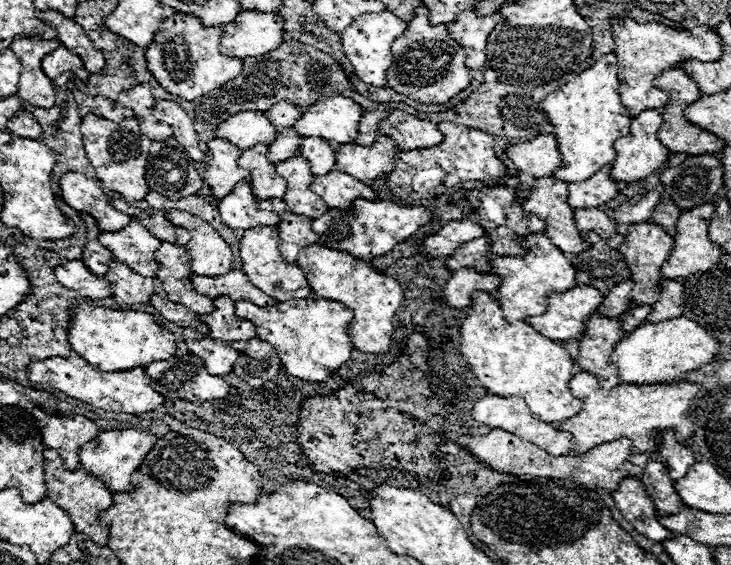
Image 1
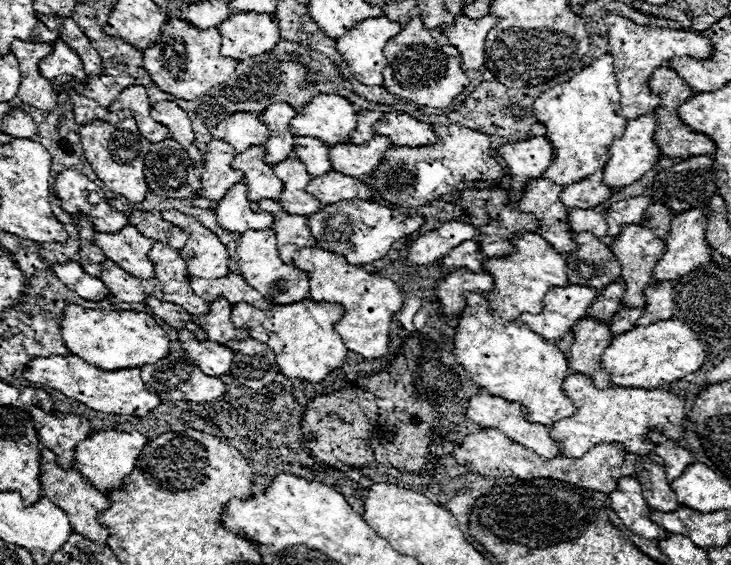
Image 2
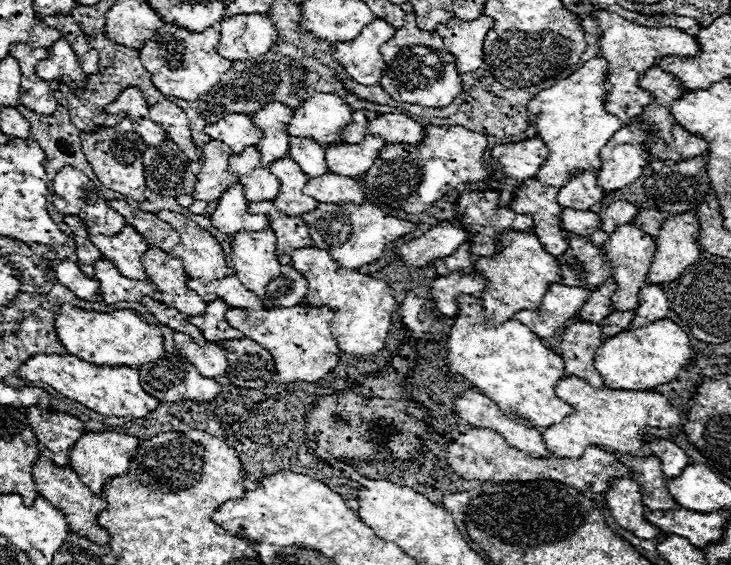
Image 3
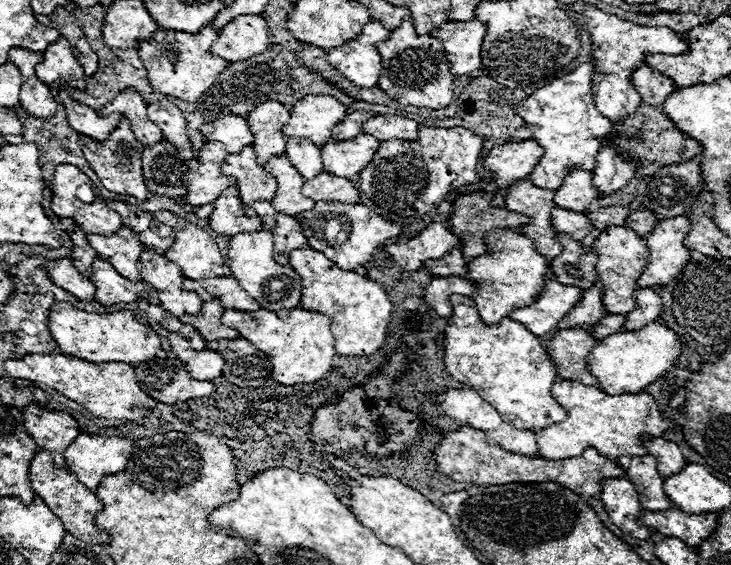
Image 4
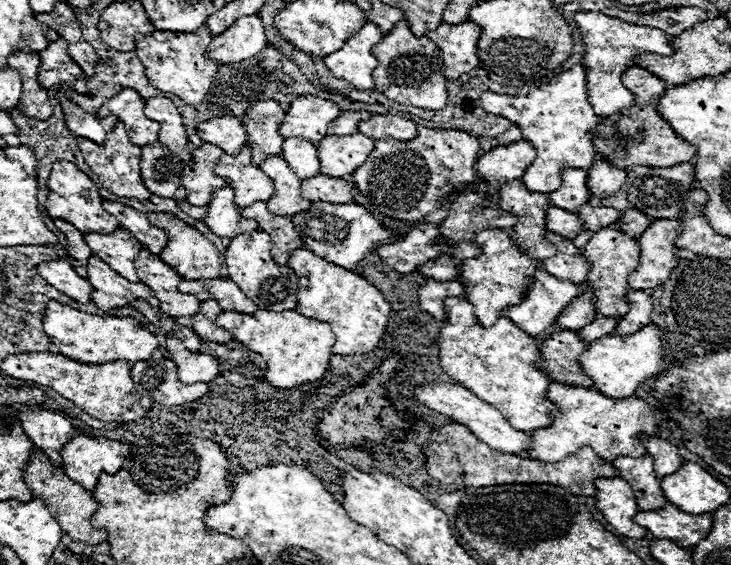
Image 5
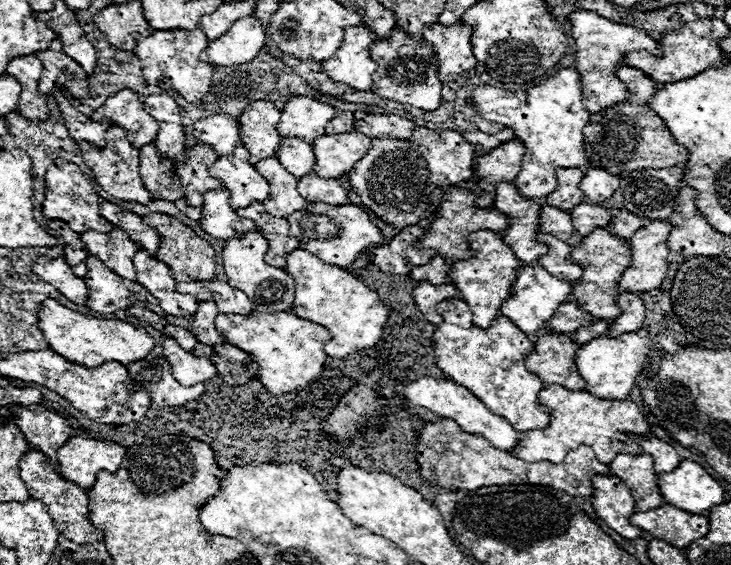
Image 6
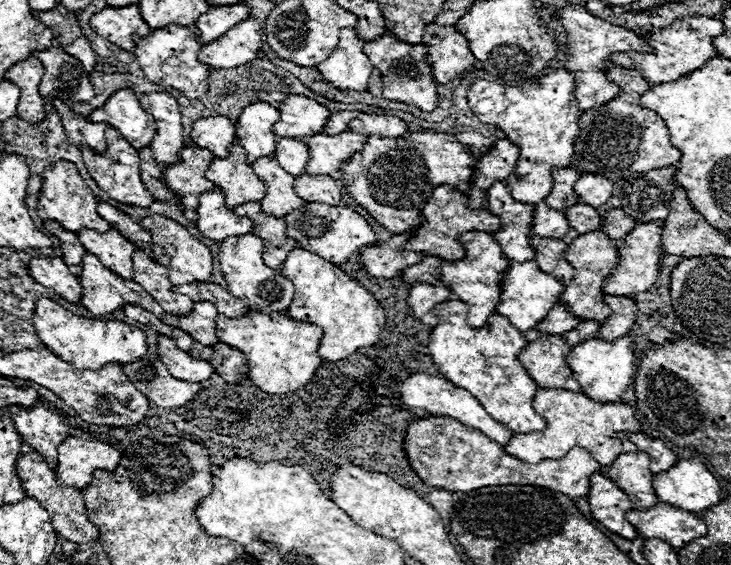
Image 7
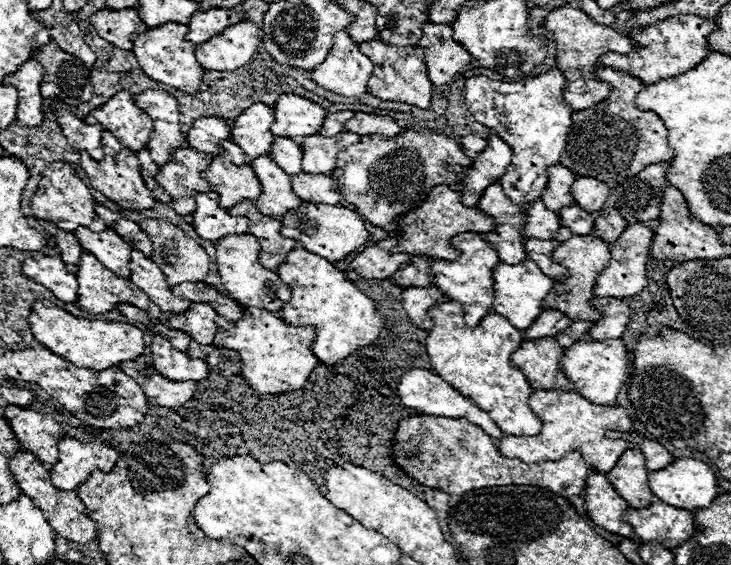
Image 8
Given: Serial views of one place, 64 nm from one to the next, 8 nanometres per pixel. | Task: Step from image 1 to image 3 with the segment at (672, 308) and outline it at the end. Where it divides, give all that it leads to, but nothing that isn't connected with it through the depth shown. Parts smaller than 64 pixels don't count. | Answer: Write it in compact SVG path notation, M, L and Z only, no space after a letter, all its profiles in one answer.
M652 284L652 286L644 286L640 288L638 292L638 308L636 308L636 314L630 322L630 328L642 328L642 326L648 326L656 320L662 320L666 318L668 314L668 298L662 290L662 286L658 284Z

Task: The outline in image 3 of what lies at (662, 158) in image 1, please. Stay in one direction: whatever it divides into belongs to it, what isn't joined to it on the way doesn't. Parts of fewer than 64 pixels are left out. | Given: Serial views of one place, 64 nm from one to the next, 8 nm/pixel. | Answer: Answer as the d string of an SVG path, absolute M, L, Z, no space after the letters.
M638 124L620 128L612 140L608 140L608 144L600 150L602 166L598 170L598 186L604 188L604 192L620 190L642 174L650 160L644 142L646 130Z

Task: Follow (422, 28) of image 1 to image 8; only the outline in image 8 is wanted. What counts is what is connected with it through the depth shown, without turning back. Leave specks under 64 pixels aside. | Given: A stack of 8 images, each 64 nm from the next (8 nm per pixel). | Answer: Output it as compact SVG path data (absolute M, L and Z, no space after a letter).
M370 40L370 42L362 42L360 52L364 52L372 64L374 64L374 72L368 80L368 92L380 100L390 100L390 102L404 102L404 104L412 104L418 108L428 108L430 106L430 96L432 96L432 82L428 80L428 72L426 72L426 60L424 60L424 50L416 48L416 46L390 46L390 44L382 44L380 40Z

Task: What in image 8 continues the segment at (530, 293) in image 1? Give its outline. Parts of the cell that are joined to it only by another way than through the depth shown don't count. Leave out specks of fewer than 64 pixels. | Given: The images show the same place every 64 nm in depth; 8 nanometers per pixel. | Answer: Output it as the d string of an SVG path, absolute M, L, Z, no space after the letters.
M464 232L464 236L454 236L452 238L454 250L462 252L458 260L436 260L430 266L430 276L432 284L438 286L450 300L462 304L464 308L464 324L466 326L476 326L486 314L492 312L492 302L494 302L494 282L492 282L492 268L500 262L496 260L496 252L492 252L492 246L484 242L482 236L476 236L472 232Z

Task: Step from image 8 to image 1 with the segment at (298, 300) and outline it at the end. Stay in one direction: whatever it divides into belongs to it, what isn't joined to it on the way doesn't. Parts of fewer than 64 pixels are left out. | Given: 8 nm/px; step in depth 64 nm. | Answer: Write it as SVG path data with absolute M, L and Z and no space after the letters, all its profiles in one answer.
M318 244L302 248L296 266L306 274L316 298L336 300L346 304L350 310L354 310L354 318L348 326L348 334L356 350L364 354L384 354L390 350L390 340L394 332L392 318L404 300L402 288L394 278L388 278L378 270L370 268L368 262L354 260L346 252L330 250Z

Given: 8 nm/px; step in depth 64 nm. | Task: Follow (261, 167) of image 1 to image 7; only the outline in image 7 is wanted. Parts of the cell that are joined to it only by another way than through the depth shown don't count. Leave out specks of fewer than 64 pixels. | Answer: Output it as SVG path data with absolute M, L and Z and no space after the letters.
M230 144L226 158L212 160L206 178L224 192L224 204L230 210L238 204L246 204L252 200L258 202L266 194L264 182L254 174L244 150L238 144Z

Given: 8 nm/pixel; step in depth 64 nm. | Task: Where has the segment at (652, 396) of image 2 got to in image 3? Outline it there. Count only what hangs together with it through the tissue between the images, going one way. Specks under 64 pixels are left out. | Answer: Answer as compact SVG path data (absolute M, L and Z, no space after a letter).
M574 376L562 378L554 390L560 400L572 406L570 416L566 416L560 424L542 430L546 448L554 458L580 458L588 446L602 446L614 454L650 456L644 434L670 438L672 434L678 434L680 428L680 410L658 392L592 388L590 384Z

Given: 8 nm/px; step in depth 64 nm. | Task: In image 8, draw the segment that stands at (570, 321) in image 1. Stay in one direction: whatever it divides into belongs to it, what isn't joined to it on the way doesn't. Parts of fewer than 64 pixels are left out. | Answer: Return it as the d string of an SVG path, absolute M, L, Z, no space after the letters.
M528 258L520 264L496 264L492 278L494 278L494 292L496 292L492 310L508 318L510 324L518 330L526 330L540 316L540 312L544 310L542 300L554 286L554 280L548 280L548 276L544 276L540 268Z

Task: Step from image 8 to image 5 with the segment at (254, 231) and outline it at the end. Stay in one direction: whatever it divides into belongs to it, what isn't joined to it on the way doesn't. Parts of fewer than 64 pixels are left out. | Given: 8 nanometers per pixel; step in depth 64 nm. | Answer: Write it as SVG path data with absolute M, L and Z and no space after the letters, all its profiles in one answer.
M266 202L252 204L242 210L244 218L254 218L262 232L268 232L272 238L272 260L276 264L286 264L292 250L302 248L298 232L292 228L288 216L272 216L266 208Z

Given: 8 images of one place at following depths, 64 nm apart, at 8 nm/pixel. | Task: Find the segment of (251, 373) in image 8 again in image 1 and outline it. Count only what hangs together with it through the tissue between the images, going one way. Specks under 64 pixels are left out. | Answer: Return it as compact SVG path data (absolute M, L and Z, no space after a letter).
M298 298L278 302L272 308L256 308L256 304L240 300L234 304L234 312L240 320L250 320L256 326L256 338L272 344L272 348L278 352L280 364L290 376L308 382L324 382L346 360L350 360L350 352L354 350L346 334L346 326L354 312L342 302Z

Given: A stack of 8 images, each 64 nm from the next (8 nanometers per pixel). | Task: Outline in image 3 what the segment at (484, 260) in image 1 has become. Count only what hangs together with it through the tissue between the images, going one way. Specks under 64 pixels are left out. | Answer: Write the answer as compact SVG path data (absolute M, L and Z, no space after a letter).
M464 242L464 244L460 244L460 248L454 254L446 256L444 260L442 258L434 260L432 266L438 274L450 274L454 270L462 270L462 272L470 274L470 272L474 272L474 262L476 262L476 256L468 254L468 242Z

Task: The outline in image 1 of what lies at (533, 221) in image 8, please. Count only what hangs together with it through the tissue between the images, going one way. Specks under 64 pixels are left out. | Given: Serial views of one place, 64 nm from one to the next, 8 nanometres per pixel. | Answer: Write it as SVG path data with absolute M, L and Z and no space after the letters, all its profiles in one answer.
M588 208L588 210L574 210L574 220L578 230L592 230L600 238L610 238L614 236L614 222L606 212L600 212L598 208Z

